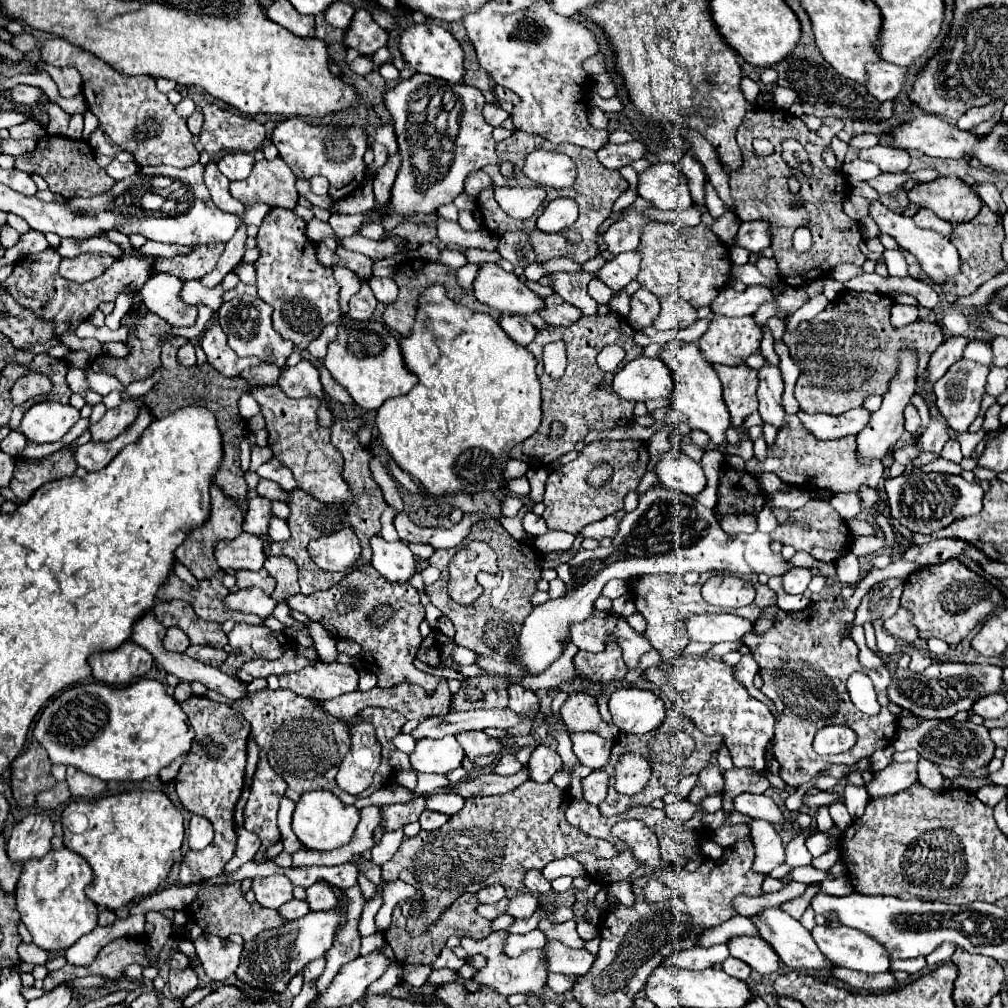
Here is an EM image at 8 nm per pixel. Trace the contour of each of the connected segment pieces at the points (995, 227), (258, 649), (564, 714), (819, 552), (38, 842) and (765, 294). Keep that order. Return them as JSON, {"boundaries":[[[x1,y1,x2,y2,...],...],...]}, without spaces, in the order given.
{"boundaries":[[[985,205,985,209,981,209,981,213,973,221,955,225,951,241,953,241,953,245,957,247,957,251,961,255,961,273,957,277,953,277,945,285,945,289,943,289,945,293,951,293,955,297,971,295,971,293,975,293,975,289,979,285,983,285,985,281,989,281,991,277,995,277,999,271,1005,271,1007,269,1003,257,1001,257,1001,245,1005,241,1001,215,993,213,987,205]],[[237,623,235,629,229,633,229,645,233,649,241,649,241,653,229,655,227,661,219,669,225,671,225,675,241,681,237,677,237,669,241,669,241,665,245,661,277,659,287,651,289,641,285,635,275,633,265,625,255,627,255,625,247,625,247,623]],[[573,693,561,707,561,719,567,727,567,731,595,731,601,737,613,741,621,731,615,725,603,723,597,701,589,693]],[[811,499,805,507,797,509,797,511,789,511,789,509,773,509,777,521,781,523,781,527,777,527,771,537,795,547,797,551,803,549,807,553,811,553,815,559,819,561,835,561,837,557,841,557,843,553,849,551,849,533,847,533,847,525,843,521,843,517,831,507,829,501,815,501]],[[45,813,29,815,15,825,11,839,7,843,7,855,11,861,17,863,41,859,51,851,51,839,53,839,51,819]],[[749,285,741,293,737,293,731,287,725,287,711,303,711,309,719,315,743,317,743,315,753,315,763,303,773,303,773,301,775,301,773,291,765,285]]]}

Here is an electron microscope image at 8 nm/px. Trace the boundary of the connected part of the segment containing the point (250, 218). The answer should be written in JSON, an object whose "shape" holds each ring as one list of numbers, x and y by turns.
{"shape":[[254,203,253,205,246,206,243,221,245,221,247,226,257,225,257,227,259,227,266,214,269,214,272,209,273,208,269,207,269,205,262,203]]}

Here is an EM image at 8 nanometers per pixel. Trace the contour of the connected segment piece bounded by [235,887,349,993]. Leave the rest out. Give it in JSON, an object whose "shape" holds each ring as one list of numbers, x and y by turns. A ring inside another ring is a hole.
{"shape":[[333,887,333,891,335,891,337,899,341,901,341,905,337,905,329,911,311,911,297,921,289,921,287,925,283,925,279,929,267,929,263,933,259,933,253,941,245,941,243,953,241,953,241,963,239,963,239,969,235,975,251,987,265,985,267,989,271,989,275,993,283,993,291,977,301,973,309,961,323,957,331,949,331,945,337,937,337,931,347,921,345,905,349,905,349,901,345,901,345,895,341,889]]}

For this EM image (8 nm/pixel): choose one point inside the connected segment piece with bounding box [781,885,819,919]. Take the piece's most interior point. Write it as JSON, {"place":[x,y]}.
{"place":[797,906]}

